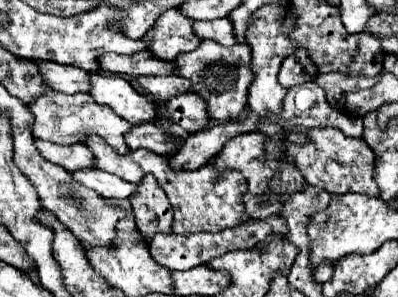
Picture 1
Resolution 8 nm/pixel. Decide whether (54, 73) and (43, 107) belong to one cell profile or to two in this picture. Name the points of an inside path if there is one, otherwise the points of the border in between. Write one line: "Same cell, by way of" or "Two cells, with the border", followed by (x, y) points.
Two cells, with the border (51, 89), (66, 94), (75, 94), (80, 92), (90, 93)

